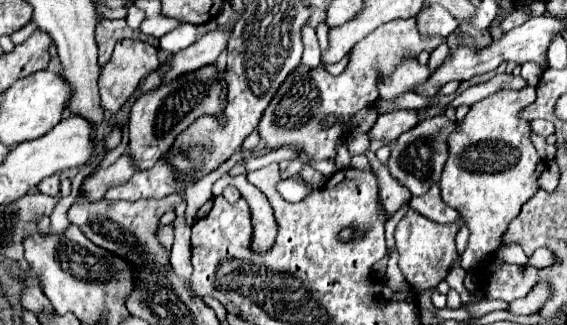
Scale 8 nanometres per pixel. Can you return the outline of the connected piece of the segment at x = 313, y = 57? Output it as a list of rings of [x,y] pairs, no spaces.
[[[304,24],[302,26],[302,44],[304,44],[304,54],[302,54],[302,64],[308,68],[320,66],[320,48],[318,48],[318,38],[312,26]]]

